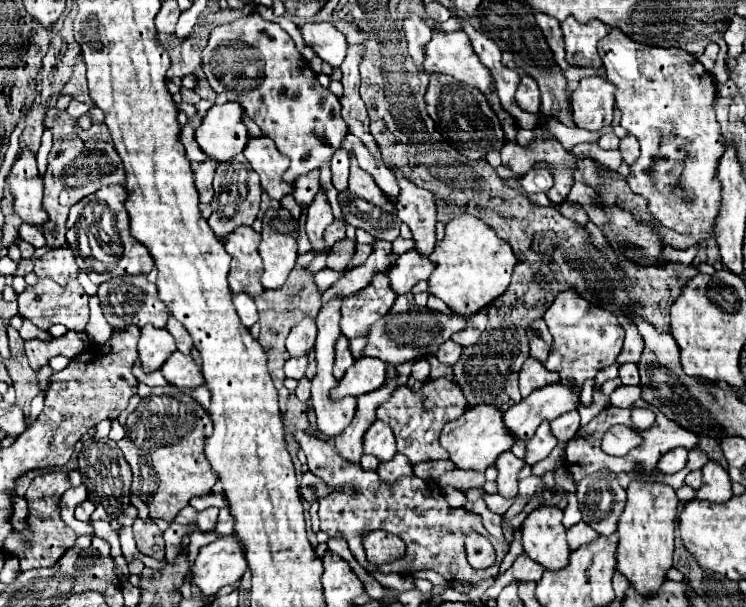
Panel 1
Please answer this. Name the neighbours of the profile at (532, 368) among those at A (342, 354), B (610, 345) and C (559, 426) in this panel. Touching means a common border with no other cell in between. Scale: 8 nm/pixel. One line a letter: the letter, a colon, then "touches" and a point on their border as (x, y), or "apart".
A: apart
B: touches (552, 371)
C: apart

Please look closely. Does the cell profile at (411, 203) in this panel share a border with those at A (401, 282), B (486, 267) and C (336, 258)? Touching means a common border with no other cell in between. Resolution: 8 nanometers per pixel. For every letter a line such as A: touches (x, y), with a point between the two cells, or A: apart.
A: touches (420, 253)
B: touches (433, 248)
C: apart

